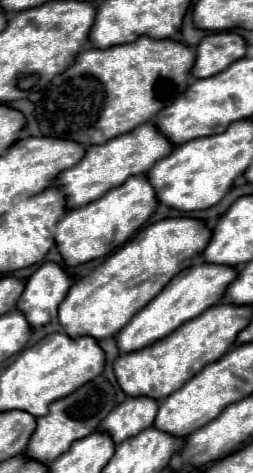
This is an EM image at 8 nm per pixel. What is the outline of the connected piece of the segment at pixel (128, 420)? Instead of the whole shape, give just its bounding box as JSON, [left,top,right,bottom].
[101,397,159,443]

